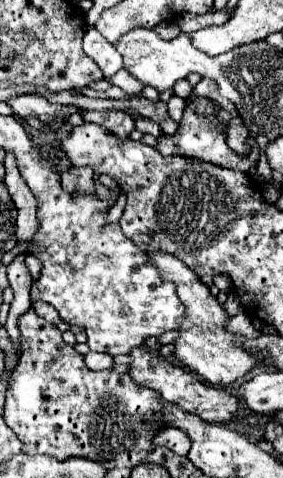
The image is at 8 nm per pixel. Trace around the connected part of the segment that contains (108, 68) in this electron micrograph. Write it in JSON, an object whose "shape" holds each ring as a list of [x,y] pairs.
{"shape":[[[95,27],[87,29],[87,33],[83,37],[83,49],[91,59],[97,61],[97,65],[103,71],[105,79],[115,75],[123,67],[121,55],[117,53],[117,49]]]}

